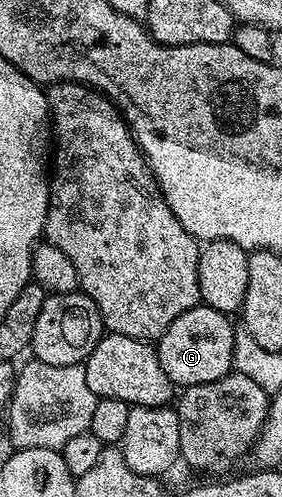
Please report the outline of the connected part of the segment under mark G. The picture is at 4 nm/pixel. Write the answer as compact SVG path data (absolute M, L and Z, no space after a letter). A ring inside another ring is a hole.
M202 304L183 312L183 316L179 316L179 320L175 320L171 328L156 339L159 364L163 364L163 372L167 372L174 387L211 384L211 380L219 380L233 370L237 334L229 322L232 322L230 315Z

